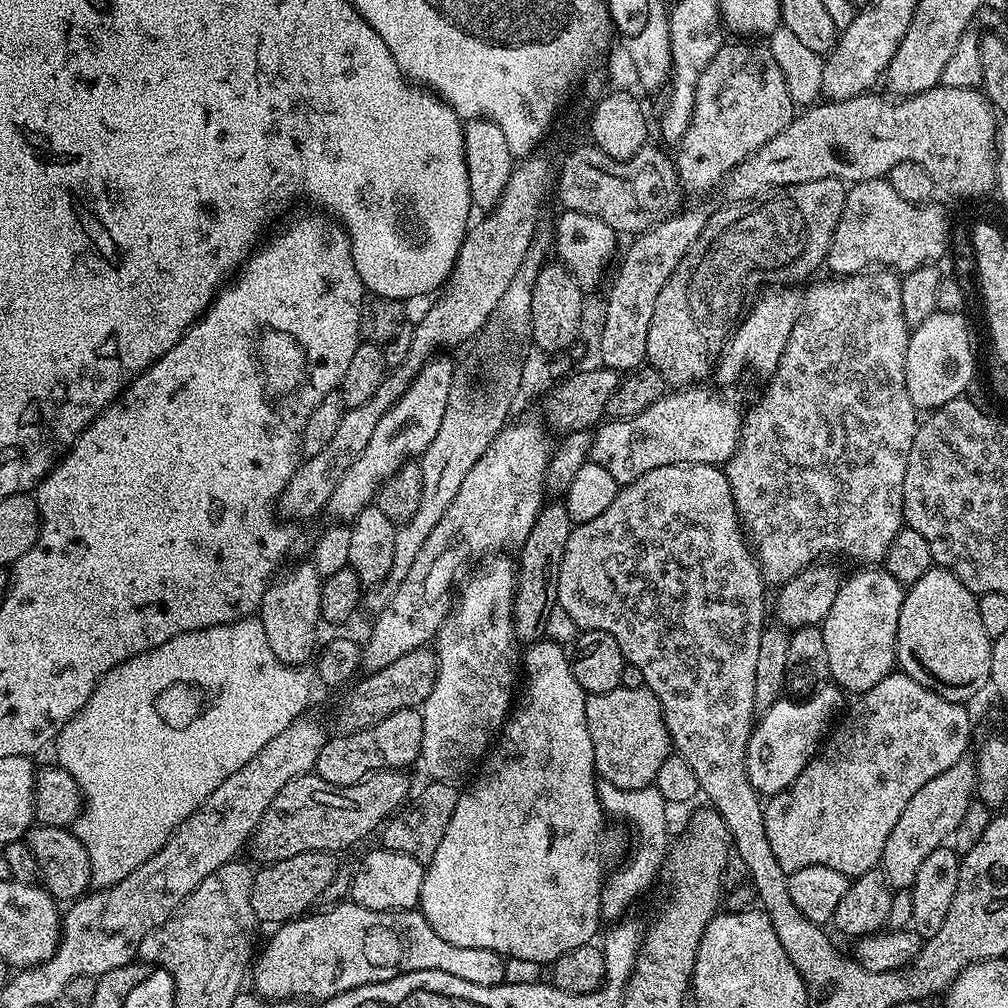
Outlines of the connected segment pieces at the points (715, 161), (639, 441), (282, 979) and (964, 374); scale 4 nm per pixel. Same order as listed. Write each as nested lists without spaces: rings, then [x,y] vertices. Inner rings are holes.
[[[756,42],[732,43],[736,44],[721,44],[718,54],[710,58],[710,66],[702,70],[694,94],[690,126],[686,126],[686,134],[674,152],[676,172],[687,191],[689,188],[692,192],[708,192],[716,183],[719,185],[734,170],[734,166],[738,166],[754,150],[766,146],[766,142],[770,142],[774,134],[781,132],[794,115],[790,90],[786,90],[786,78],[782,78],[782,70],[779,69],[778,62],[774,62],[770,49],[761,45],[759,48],[756,45],[759,43]]]
[[[684,386],[669,391],[642,414],[625,420],[609,419],[595,429],[591,463],[610,470],[620,485],[629,484],[658,466],[671,464],[727,465],[740,440],[741,409],[727,404],[708,386]]]
[[[351,902],[323,910],[298,916],[273,931],[276,933],[265,942],[260,957],[258,952],[250,968],[250,984],[252,980],[255,995],[268,1002],[319,1002],[351,988],[386,982],[418,970],[442,970],[454,974],[454,978],[474,982],[474,986],[505,983],[505,957],[494,950],[482,950],[482,946],[454,946],[454,942],[446,942],[419,910],[379,912]]]
[[[938,310],[911,329],[906,350],[906,390],[918,410],[946,406],[946,402],[961,399],[971,386],[972,375],[976,372],[976,356],[972,353],[972,336],[964,318],[959,312]]]

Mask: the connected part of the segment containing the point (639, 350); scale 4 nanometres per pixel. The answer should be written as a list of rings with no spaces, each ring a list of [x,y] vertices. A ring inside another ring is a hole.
[[[692,204],[688,209],[677,210],[658,222],[650,230],[639,233],[628,248],[616,277],[612,280],[612,289],[608,292],[608,305],[604,308],[604,325],[600,328],[600,356],[603,367],[614,368],[623,374],[633,368],[639,368],[646,360],[646,333],[650,331],[650,318],[654,315],[654,302],[666,278],[674,274],[674,266],[682,262],[686,250],[702,234],[710,215],[709,209],[700,204]]]

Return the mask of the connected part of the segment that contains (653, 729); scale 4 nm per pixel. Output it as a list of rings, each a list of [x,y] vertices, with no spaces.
[[[647,686],[618,687],[606,694],[589,695],[586,699],[586,726],[594,746],[597,777],[603,783],[613,784],[627,792],[649,787],[655,781],[662,762],[666,762],[673,751],[662,718],[662,706]]]

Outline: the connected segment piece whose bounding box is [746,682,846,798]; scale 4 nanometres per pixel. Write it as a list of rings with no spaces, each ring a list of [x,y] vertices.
[[[828,682],[807,698],[781,698],[763,709],[758,723],[752,729],[746,750],[746,770],[757,790],[771,798],[792,785],[794,778],[802,774],[821,747],[833,723],[832,715],[845,707],[844,699],[845,693],[837,685]]]

